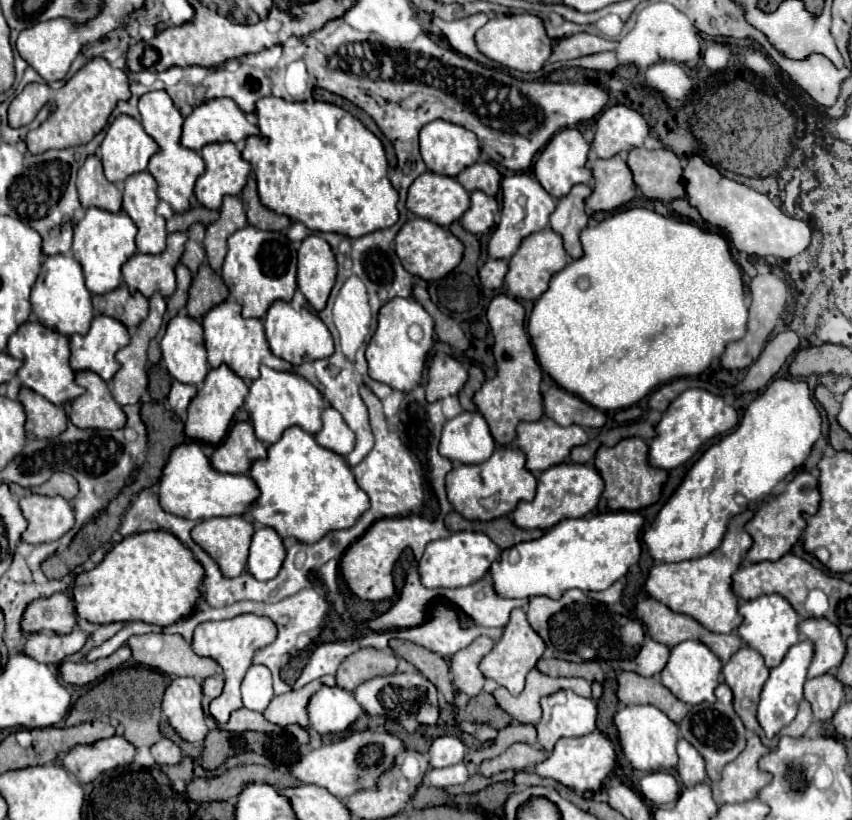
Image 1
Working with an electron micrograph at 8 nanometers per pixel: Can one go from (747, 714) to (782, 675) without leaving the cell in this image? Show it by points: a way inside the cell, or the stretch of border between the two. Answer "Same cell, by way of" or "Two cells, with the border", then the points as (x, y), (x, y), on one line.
Two cells, with the border (770, 669), (767, 681), (764, 683), (761, 695), (759, 696), (757, 718), (760, 727), (762, 727), (768, 739), (778, 737)

